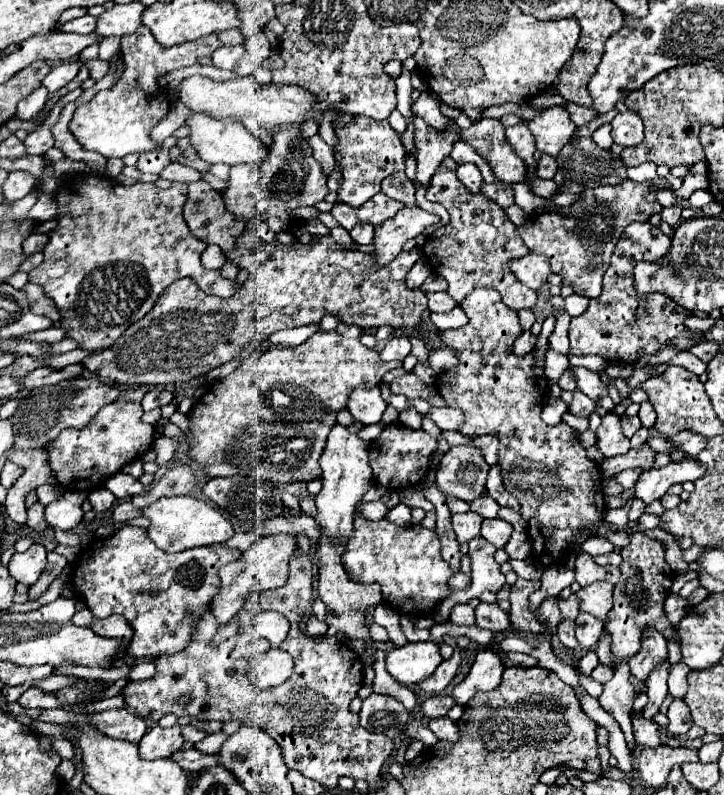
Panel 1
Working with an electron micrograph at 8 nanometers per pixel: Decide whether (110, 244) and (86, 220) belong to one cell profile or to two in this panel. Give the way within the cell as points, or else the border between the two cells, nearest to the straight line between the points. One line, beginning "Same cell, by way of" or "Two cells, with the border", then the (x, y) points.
Same cell, by way of (94, 232)

